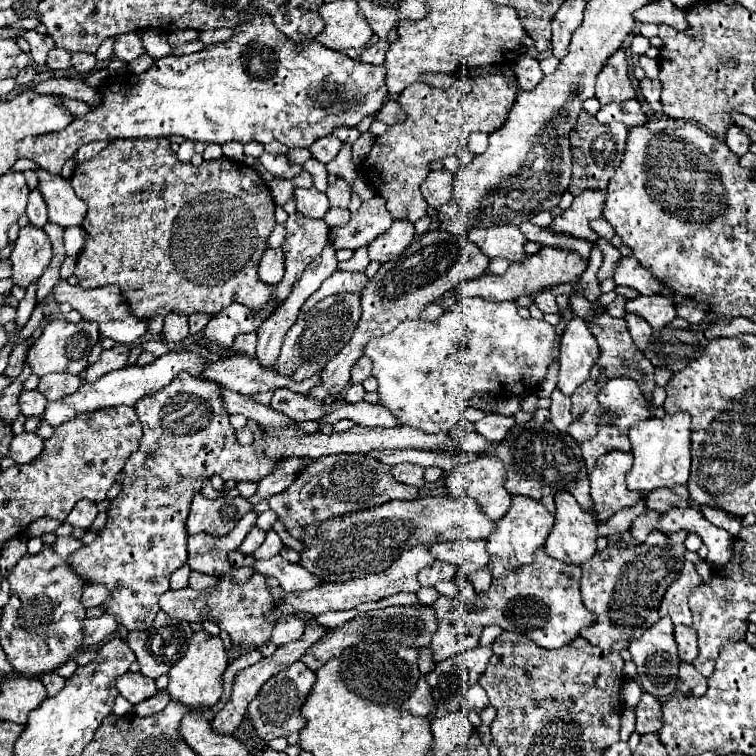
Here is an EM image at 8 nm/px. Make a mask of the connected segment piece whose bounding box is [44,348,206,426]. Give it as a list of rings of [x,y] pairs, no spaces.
[[[184,348],[172,350],[166,356],[156,358],[148,366],[134,364],[134,366],[126,366],[122,370],[108,372],[106,376],[102,376],[96,382],[82,382],[82,386],[72,396],[66,396],[66,398],[62,398],[58,402],[48,402],[46,412],[44,412],[44,420],[48,424],[52,424],[52,426],[58,426],[58,424],[74,418],[76,414],[82,414],[82,412],[94,412],[94,410],[106,408],[106,406],[120,406],[120,404],[134,406],[140,398],[150,396],[150,394],[158,392],[160,388],[168,386],[174,380],[174,376],[178,376],[180,372],[188,372],[190,376],[202,378],[204,368],[206,368],[206,360],[204,360],[204,356],[200,352],[188,352]]]

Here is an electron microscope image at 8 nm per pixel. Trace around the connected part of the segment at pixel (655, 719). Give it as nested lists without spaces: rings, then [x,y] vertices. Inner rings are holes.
[[[642,692],[642,698],[640,702],[636,704],[634,708],[634,714],[636,714],[636,732],[642,736],[642,734],[648,734],[648,732],[658,732],[660,728],[660,702],[654,700],[654,696],[650,696],[648,692]]]

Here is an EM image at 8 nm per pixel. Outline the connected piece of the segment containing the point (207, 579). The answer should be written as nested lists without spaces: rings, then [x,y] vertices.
[[[200,572],[190,574],[190,588],[194,588],[194,590],[214,588],[216,584],[218,584],[218,578],[214,578],[214,576],[206,576],[206,574],[200,574]]]

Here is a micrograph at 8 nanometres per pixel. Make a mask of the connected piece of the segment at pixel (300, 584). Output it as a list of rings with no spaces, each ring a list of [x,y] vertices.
[[[280,554],[266,558],[266,560],[256,560],[252,568],[254,568],[254,572],[258,572],[266,578],[270,578],[270,576],[278,578],[278,582],[285,592],[305,591],[320,585],[320,580],[310,576],[310,572],[306,572],[306,568],[284,560]]]

